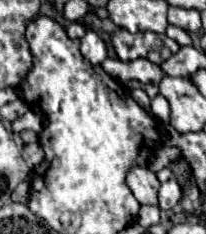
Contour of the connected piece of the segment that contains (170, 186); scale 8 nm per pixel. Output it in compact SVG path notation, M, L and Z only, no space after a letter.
M169 179L161 183L161 189L159 189L159 207L161 209L173 209L181 201L181 197L183 197L183 191L177 179Z

